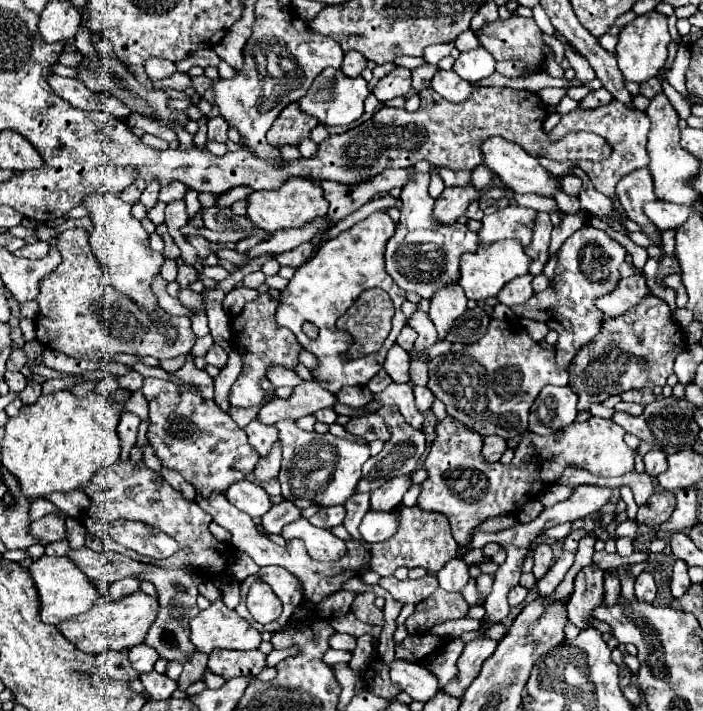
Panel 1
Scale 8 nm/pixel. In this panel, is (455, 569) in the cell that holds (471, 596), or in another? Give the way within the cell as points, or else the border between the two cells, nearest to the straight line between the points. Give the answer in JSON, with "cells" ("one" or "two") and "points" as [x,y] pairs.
{"cells":"two","points":[[460,593],[461,589],[463,588],[463,585],[465,585],[465,583],[467,583],[467,581],[471,578]]}

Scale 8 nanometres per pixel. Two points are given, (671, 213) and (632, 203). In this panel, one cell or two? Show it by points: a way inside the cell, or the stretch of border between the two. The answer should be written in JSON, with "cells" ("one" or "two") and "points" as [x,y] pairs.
{"cells":"two","points":[[656,199],[644,204],[643,211],[651,220],[651,223],[654,223],[655,227],[658,227],[658,230],[662,232]]}

